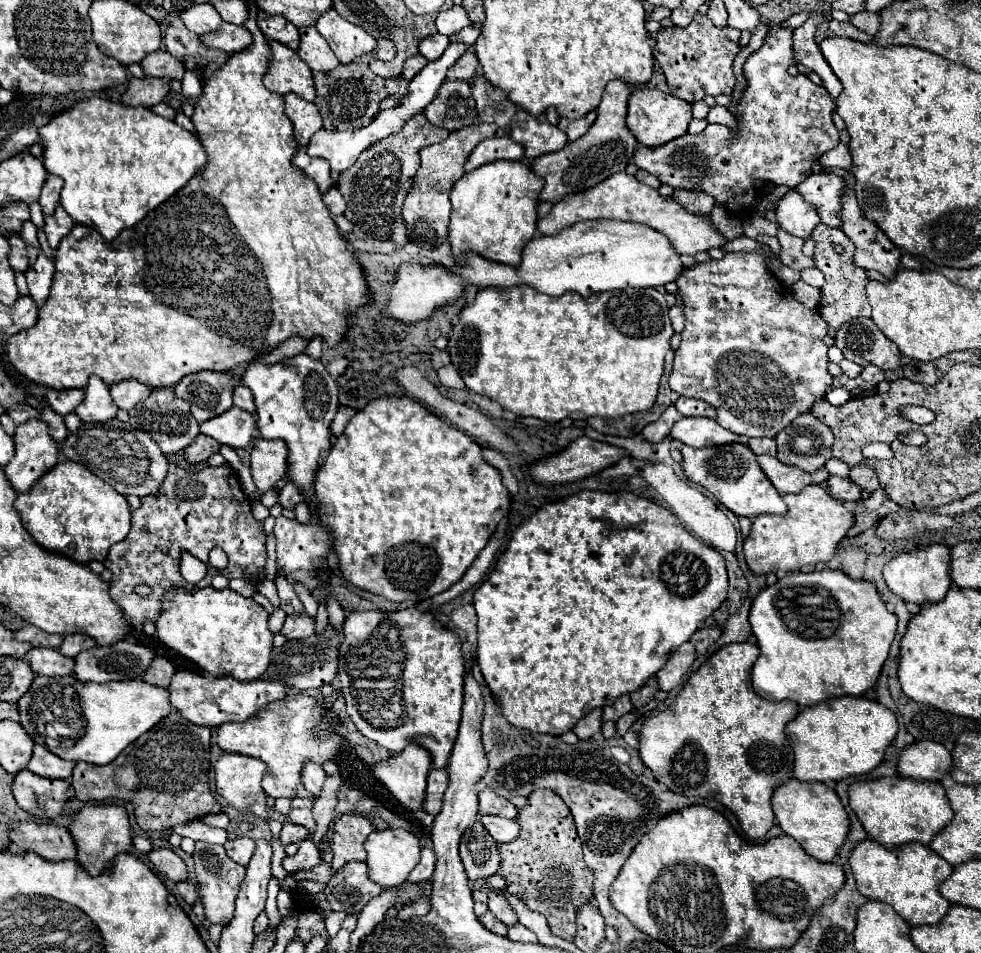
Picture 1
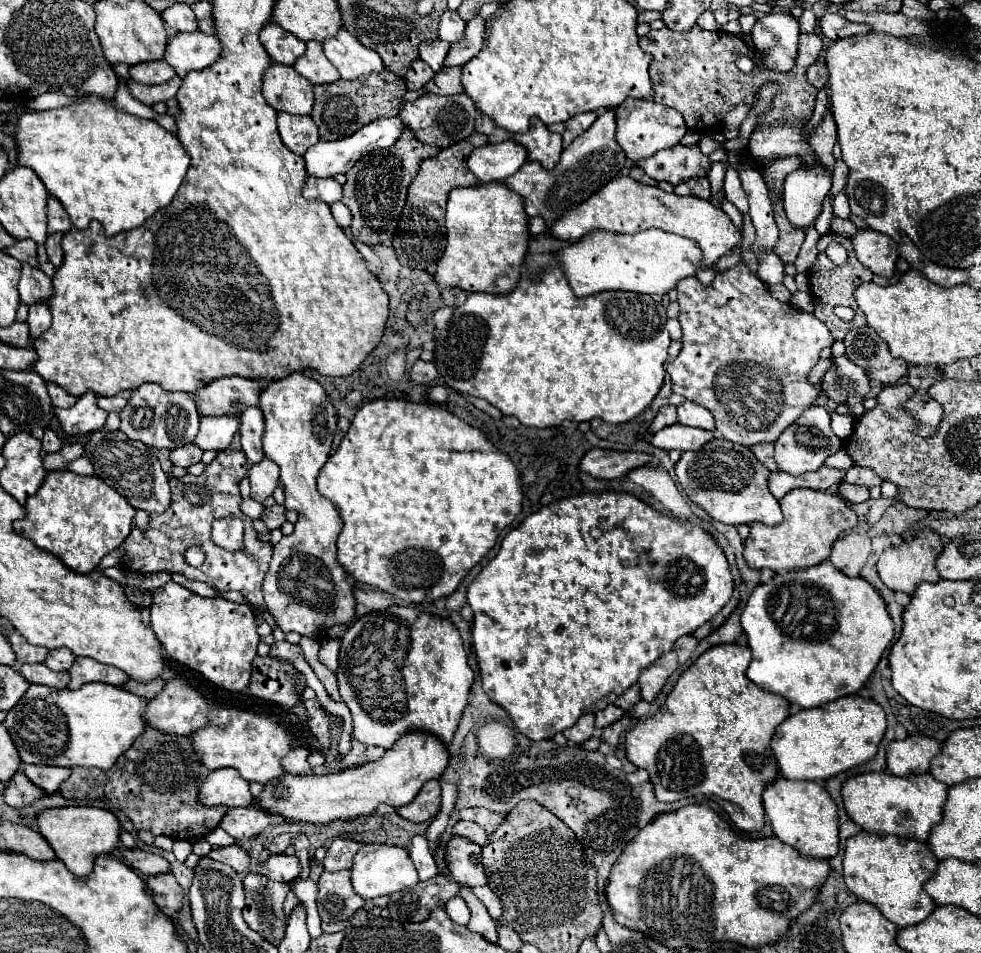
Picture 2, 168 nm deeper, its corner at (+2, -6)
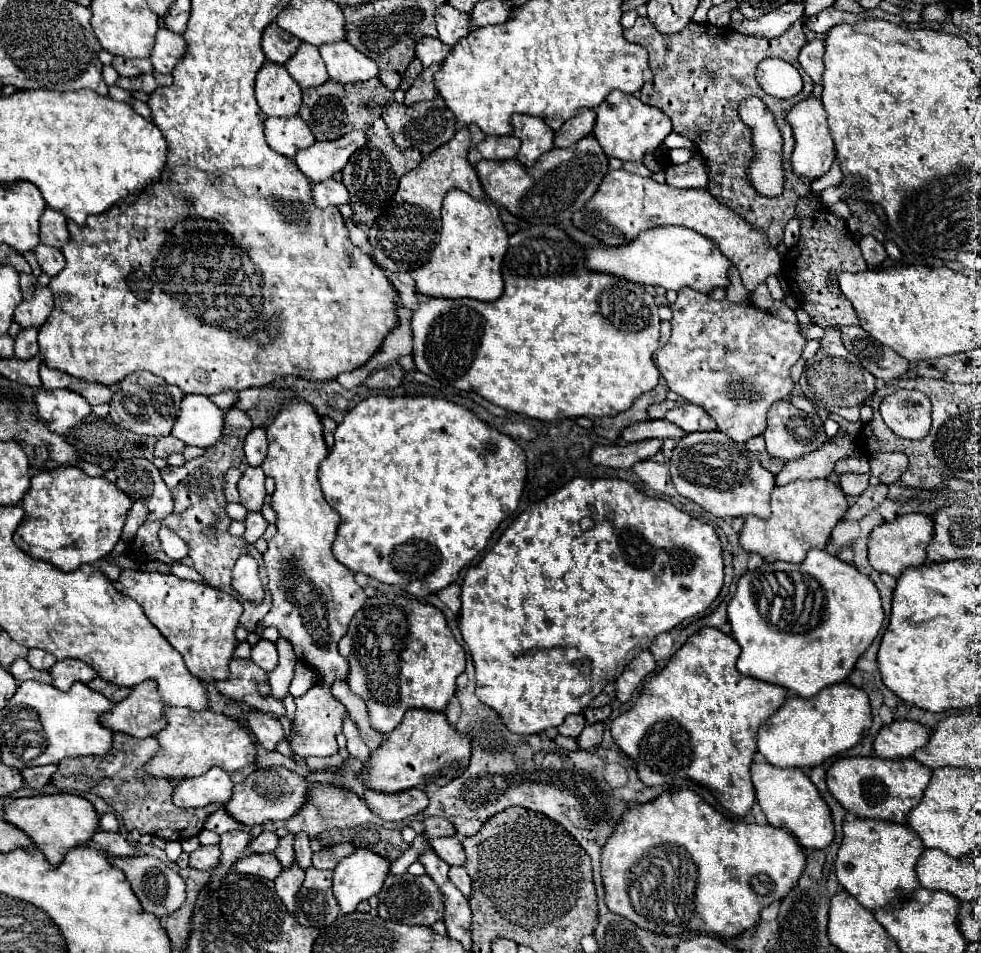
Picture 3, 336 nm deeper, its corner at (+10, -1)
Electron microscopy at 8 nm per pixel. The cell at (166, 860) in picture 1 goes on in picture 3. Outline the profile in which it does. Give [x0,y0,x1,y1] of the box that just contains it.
[92,830,136,856]

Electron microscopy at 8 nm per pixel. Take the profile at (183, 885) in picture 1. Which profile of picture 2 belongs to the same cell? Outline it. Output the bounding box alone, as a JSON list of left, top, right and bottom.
[146,875,182,915]

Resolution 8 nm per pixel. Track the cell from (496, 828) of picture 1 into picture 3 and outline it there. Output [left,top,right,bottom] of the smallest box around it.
[424,818,454,840]

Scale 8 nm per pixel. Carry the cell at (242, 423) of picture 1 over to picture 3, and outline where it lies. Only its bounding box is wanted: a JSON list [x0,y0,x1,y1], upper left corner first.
[172,394,224,448]

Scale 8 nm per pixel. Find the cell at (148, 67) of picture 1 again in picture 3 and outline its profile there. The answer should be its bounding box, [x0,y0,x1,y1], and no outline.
[112,56,152,76]

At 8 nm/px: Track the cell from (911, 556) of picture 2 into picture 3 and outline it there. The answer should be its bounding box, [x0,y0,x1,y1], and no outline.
[868,514,932,578]

